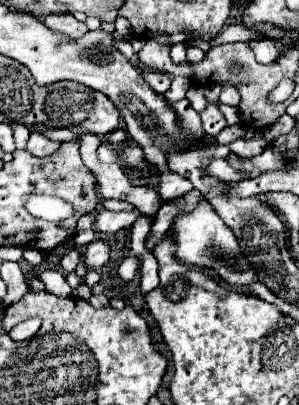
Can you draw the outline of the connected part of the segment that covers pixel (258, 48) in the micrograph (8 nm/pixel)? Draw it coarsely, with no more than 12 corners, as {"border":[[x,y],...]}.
{"border":[[279,40],[249,42],[256,60],[271,64],[283,56]]}

